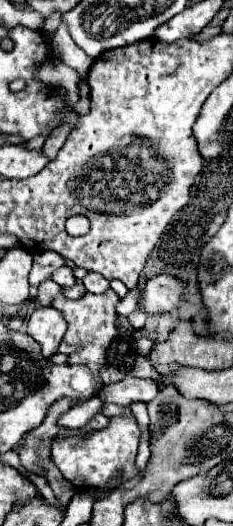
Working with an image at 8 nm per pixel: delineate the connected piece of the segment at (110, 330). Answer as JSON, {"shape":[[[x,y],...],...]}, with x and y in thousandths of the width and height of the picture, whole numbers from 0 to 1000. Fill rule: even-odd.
{"shape":[[[455,551],[438,559],[386,559],[369,555],[352,567],[335,570],[292,570],[266,563],[232,563],[223,567],[223,582],[240,589],[258,589],[292,612],[292,627],[275,635],[275,650],[309,654],[309,658],[352,658],[335,669],[318,669],[300,677],[300,692],[361,692],[386,700],[386,707],[403,715],[421,715],[421,700],[446,692],[455,684],[455,669],[464,658],[506,643],[506,627],[498,627],[498,578],[506,578],[506,563],[489,559],[489,551]]]}

